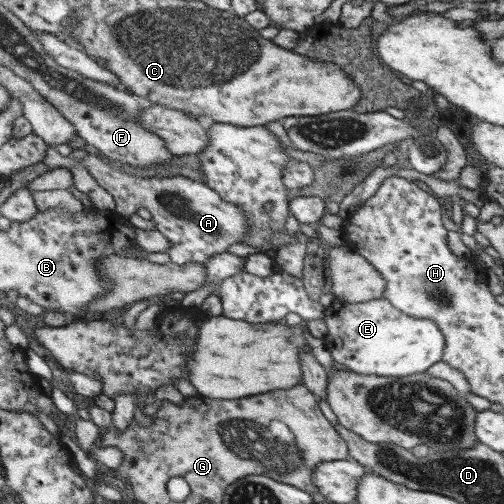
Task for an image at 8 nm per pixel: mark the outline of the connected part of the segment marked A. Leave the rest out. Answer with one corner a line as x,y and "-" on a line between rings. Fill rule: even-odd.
83,158
81,162
97,184
111,194
117,215
128,218
137,208
149,211
154,229
161,232
171,244
166,252
172,263
202,264
215,254
227,253
229,246
241,243
247,234
247,217
243,211
237,205
221,199
203,183
181,175
139,178
99,158

